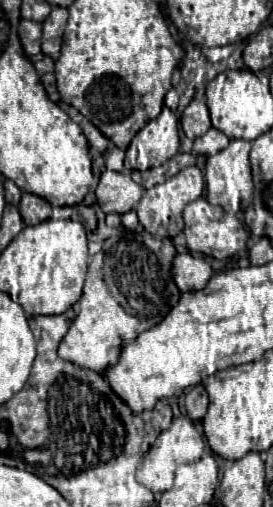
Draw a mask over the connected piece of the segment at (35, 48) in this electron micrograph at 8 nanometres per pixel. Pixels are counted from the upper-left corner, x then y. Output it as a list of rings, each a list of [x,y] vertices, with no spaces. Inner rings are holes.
[[[21,20],[19,36],[21,36],[21,44],[23,44],[23,50],[27,56],[41,54],[41,24],[39,22]]]

